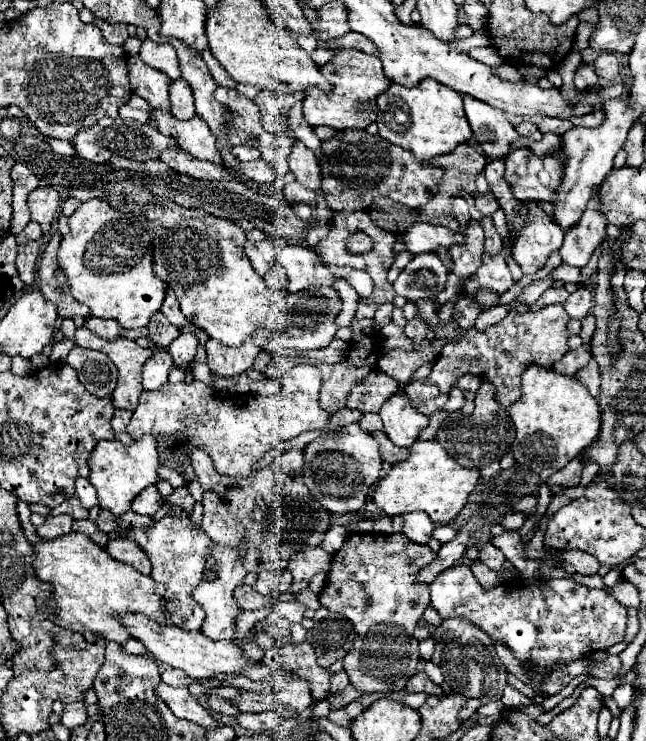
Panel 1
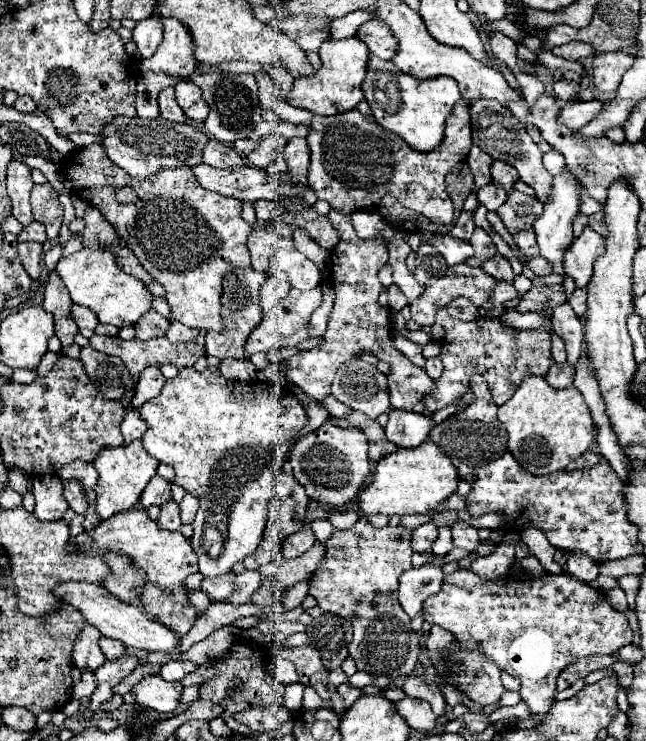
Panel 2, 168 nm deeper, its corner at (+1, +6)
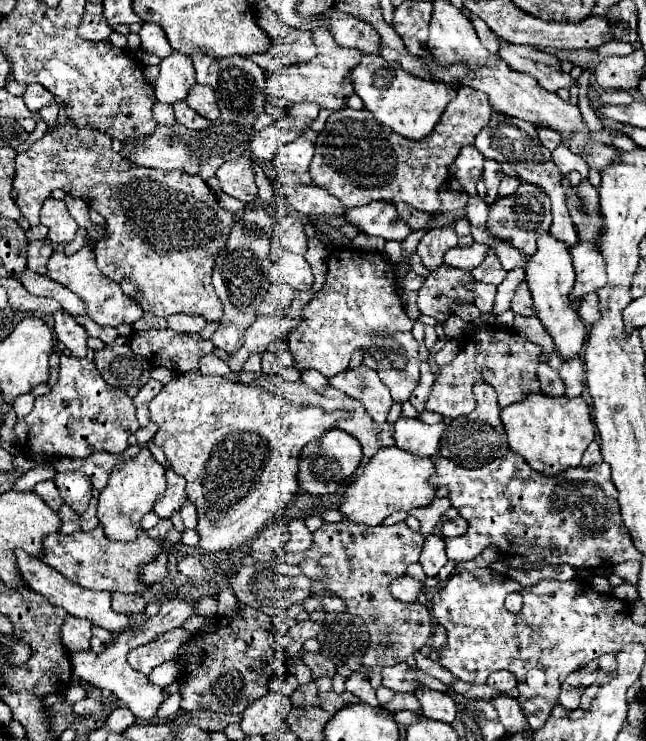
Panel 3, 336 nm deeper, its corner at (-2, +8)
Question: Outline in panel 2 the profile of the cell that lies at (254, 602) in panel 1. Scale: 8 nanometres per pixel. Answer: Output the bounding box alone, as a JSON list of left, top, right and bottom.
[202,572,236,600]

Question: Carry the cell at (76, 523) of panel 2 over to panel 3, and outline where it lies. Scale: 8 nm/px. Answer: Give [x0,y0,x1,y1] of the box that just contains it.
[57,504,81,534]

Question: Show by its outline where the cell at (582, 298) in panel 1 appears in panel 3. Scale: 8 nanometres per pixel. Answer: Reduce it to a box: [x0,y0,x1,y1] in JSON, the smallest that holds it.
[579,292,601,324]

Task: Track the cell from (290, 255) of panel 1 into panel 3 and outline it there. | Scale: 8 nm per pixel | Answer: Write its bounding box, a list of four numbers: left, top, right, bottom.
[269,252,313,290]

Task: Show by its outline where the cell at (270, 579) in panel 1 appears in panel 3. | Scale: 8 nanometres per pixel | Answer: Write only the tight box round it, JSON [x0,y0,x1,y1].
[69,600,193,720]

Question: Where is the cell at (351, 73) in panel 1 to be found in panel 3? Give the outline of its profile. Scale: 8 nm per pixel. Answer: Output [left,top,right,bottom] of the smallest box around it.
[265,28,361,110]

